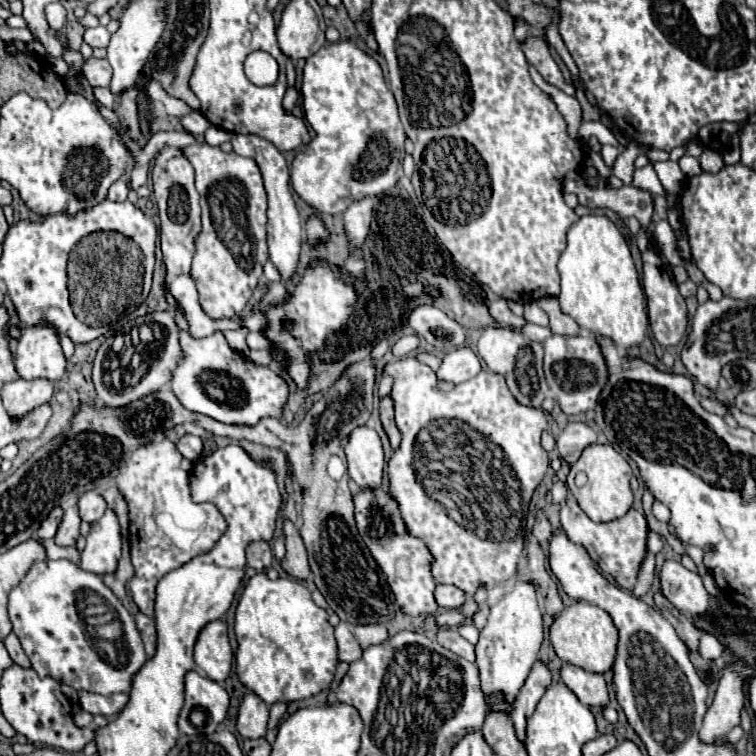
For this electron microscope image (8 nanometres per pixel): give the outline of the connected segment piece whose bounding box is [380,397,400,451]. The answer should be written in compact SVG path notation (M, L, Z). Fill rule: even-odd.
M384 397L380 401L380 421L382 421L382 427L390 439L390 447L396 451L398 445L400 445L400 431L394 423L394 409L392 409L392 399L390 397Z

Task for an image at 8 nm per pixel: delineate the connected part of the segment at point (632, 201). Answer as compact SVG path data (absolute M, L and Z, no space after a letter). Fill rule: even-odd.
M584 177L564 179L564 193L574 193L578 201L588 207L614 209L622 219L636 217L646 229L646 239L654 239L654 233L650 233L650 219L654 213L652 193L646 193L634 185L624 185L622 189L606 189L604 185L590 187Z

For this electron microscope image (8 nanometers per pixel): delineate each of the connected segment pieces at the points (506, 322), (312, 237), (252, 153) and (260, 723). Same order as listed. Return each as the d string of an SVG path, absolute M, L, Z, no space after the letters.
M496 297L496 299L492 299L490 303L488 303L488 311L490 311L490 315L492 315L492 319L494 321L498 321L500 325L504 325L504 327L522 327L526 321L524 321L524 317L516 317L510 309L508 309L508 303L502 299L502 297Z
M308 219L308 223L306 223L304 229L306 229L306 237L308 237L310 245L318 243L320 239L326 239L326 235L328 235L320 219Z
M232 135L232 147L238 155L254 159L256 165L260 167L264 187L266 187L266 193L268 193L268 249L270 249L270 261L276 265L282 279L290 279L294 269L296 269L296 261L298 261L298 253L300 253L302 219L296 211L292 193L290 193L288 163L286 163L282 151L278 151L276 145L270 145L270 141L258 137L258 135Z
M246 693L238 709L238 721L236 721L238 733L248 739L264 737L266 723L268 723L268 705L256 693Z

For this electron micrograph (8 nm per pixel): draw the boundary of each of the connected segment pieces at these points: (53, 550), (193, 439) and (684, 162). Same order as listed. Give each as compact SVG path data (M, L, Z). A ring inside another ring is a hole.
M40 539L38 543L44 545L48 559L70 559L70 561L74 561L74 563L80 561L80 553L76 551L76 547L58 547L52 539L46 539L46 541Z
M184 435L184 437L178 439L176 447L178 447L178 451L182 453L184 459L196 461L198 455L202 453L202 439L196 437L196 435Z
M684 155L684 157L680 157L680 161L678 161L678 163L680 163L680 169L682 169L682 173L684 173L684 175L688 175L688 177L702 173L702 169L700 169L700 163L698 163L698 159L696 159L696 157Z

